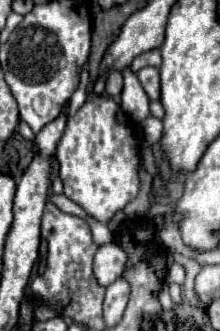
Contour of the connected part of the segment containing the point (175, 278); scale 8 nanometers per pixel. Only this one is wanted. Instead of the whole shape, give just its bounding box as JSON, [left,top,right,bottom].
[166,263,185,284]

